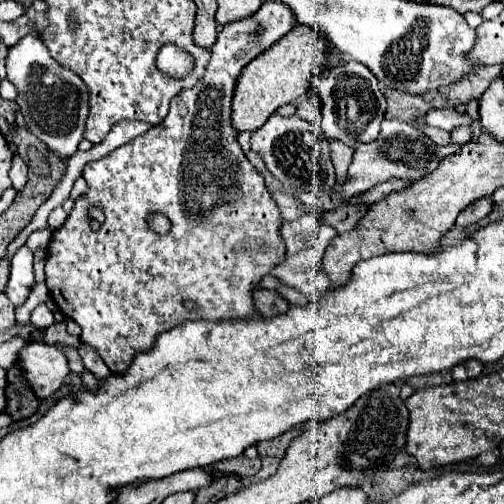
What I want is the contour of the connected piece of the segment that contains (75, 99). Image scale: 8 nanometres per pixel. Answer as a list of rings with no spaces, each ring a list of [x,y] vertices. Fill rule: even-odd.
[[[31,31],[21,39],[21,43],[9,47],[7,77],[19,91],[17,105],[21,107],[29,131],[47,143],[47,147],[59,157],[71,157],[83,139],[85,121],[89,117],[89,91],[85,91],[85,83],[79,75],[63,65],[57,65],[45,49],[41,37]]]

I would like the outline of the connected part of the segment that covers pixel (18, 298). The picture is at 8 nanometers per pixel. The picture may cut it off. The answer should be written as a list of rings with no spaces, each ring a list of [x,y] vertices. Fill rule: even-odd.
[[[23,245],[11,259],[11,275],[5,295],[11,299],[13,305],[23,305],[25,299],[29,297],[33,283],[35,283],[33,253]]]

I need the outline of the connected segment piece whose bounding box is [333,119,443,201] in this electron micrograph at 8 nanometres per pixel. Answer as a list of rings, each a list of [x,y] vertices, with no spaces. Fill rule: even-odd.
[[[383,119],[379,137],[369,145],[359,145],[353,153],[353,161],[347,171],[347,181],[341,185],[339,191],[335,191],[333,199],[349,199],[353,195],[359,195],[383,181],[389,179],[405,179],[405,181],[417,181],[425,175],[429,175],[443,159],[435,155],[435,143],[425,143],[421,131],[417,131],[413,125],[403,123],[399,119]]]

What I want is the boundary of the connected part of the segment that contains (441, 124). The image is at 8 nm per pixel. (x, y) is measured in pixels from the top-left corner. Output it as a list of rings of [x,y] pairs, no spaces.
[[[435,109],[435,111],[429,111],[425,117],[419,117],[419,121],[415,121],[413,125],[417,129],[421,129],[421,125],[433,125],[433,127],[439,127],[439,129],[445,129],[445,131],[453,131],[455,127],[459,125],[469,125],[471,119],[469,115],[459,115],[455,109]]]

